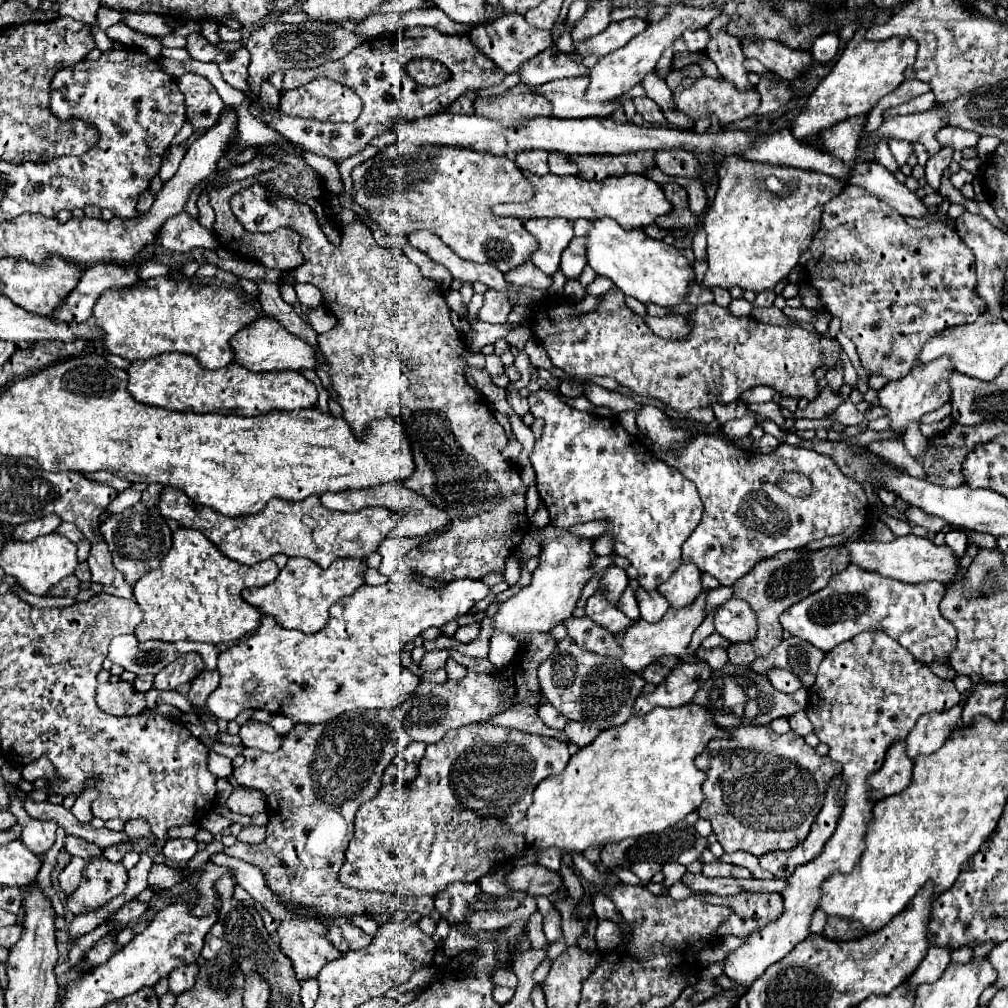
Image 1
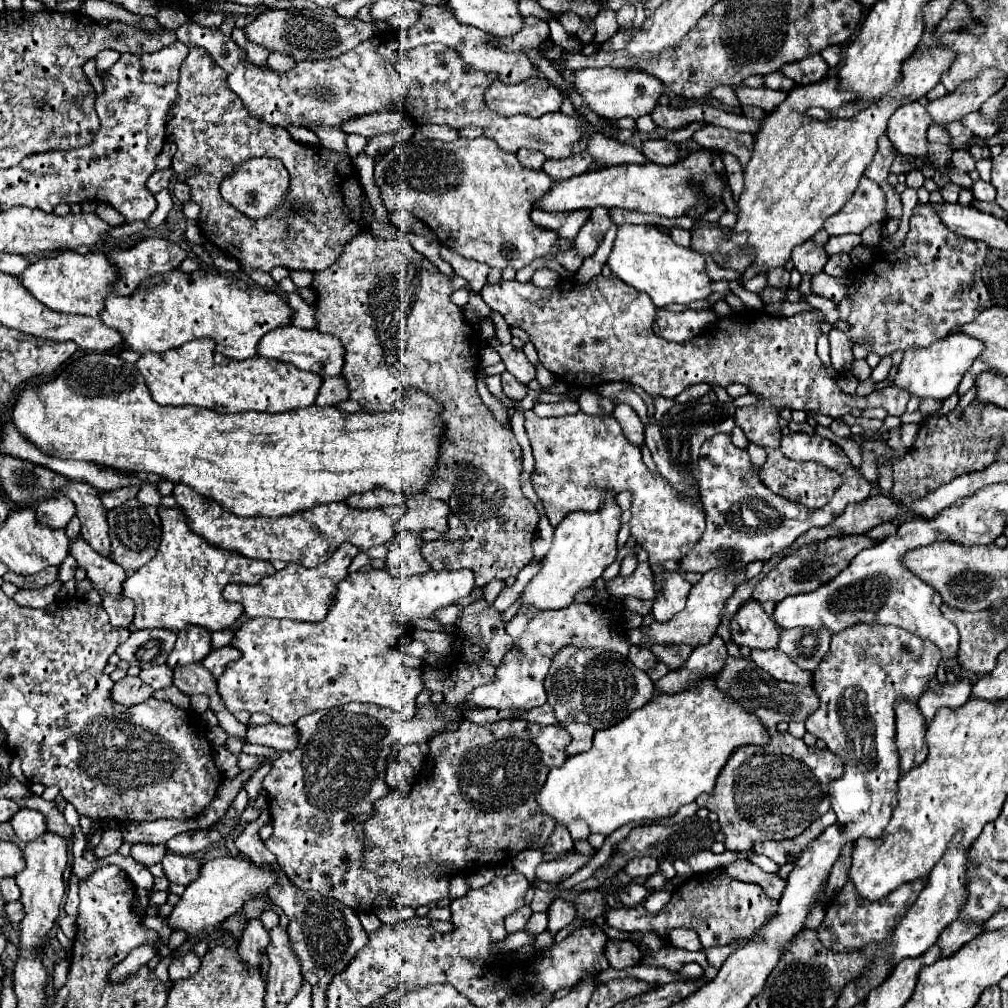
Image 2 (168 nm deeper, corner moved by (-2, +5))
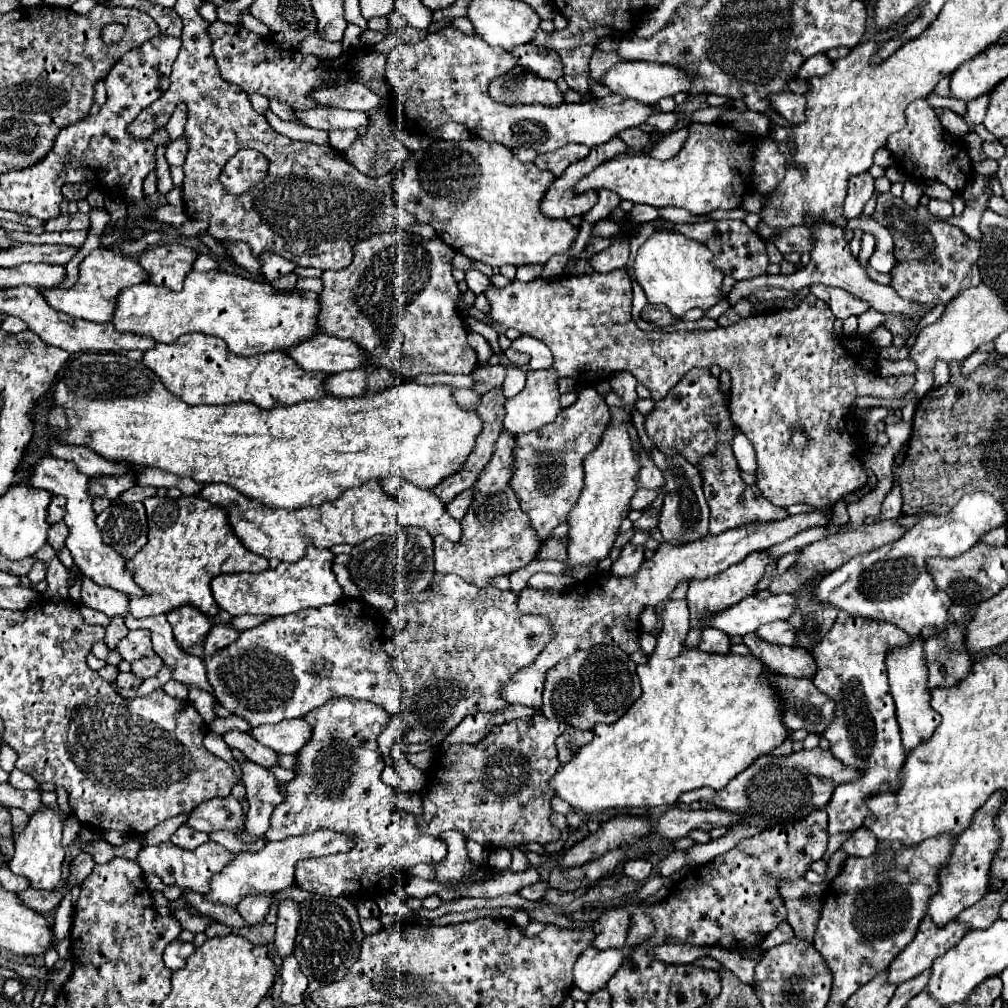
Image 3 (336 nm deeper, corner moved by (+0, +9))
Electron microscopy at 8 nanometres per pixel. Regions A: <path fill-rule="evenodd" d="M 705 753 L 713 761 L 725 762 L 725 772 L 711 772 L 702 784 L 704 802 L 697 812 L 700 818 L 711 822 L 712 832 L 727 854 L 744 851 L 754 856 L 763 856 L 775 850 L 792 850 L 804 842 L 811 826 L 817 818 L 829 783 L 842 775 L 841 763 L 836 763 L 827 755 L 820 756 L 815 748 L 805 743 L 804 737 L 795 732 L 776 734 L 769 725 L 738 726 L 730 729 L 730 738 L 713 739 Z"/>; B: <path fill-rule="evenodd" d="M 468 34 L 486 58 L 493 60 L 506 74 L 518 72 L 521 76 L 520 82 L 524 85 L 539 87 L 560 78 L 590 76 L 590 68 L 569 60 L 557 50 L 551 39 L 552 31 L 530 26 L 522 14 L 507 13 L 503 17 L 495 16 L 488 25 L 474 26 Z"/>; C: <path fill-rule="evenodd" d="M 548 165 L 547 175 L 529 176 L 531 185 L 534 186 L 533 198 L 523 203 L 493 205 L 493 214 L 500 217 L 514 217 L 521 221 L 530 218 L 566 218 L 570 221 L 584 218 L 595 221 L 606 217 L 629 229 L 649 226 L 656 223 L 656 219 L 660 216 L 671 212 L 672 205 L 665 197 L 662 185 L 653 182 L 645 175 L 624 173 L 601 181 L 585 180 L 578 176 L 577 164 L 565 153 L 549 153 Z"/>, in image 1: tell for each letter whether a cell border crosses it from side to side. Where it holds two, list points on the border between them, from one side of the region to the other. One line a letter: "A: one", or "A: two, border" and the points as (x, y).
A: one
B: two, border (553, 46), (524, 61), (517, 68), (518, 71)
C: two, border (549, 173), (563, 175), (577, 175)

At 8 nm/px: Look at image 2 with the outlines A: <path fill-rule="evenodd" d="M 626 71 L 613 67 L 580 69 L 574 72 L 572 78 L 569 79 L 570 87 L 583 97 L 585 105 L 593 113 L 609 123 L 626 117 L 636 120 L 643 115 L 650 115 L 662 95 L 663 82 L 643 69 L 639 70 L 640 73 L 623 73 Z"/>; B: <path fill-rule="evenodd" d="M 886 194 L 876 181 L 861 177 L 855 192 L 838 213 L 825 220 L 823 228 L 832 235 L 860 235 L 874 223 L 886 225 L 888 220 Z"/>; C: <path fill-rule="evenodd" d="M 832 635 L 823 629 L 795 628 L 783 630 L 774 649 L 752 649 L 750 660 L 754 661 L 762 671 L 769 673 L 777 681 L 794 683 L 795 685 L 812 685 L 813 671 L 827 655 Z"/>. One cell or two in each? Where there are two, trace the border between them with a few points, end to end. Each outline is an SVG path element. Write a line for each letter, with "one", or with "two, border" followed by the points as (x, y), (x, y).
A: one
B: one
C: two, border (776, 648), (798, 666), (812, 672)

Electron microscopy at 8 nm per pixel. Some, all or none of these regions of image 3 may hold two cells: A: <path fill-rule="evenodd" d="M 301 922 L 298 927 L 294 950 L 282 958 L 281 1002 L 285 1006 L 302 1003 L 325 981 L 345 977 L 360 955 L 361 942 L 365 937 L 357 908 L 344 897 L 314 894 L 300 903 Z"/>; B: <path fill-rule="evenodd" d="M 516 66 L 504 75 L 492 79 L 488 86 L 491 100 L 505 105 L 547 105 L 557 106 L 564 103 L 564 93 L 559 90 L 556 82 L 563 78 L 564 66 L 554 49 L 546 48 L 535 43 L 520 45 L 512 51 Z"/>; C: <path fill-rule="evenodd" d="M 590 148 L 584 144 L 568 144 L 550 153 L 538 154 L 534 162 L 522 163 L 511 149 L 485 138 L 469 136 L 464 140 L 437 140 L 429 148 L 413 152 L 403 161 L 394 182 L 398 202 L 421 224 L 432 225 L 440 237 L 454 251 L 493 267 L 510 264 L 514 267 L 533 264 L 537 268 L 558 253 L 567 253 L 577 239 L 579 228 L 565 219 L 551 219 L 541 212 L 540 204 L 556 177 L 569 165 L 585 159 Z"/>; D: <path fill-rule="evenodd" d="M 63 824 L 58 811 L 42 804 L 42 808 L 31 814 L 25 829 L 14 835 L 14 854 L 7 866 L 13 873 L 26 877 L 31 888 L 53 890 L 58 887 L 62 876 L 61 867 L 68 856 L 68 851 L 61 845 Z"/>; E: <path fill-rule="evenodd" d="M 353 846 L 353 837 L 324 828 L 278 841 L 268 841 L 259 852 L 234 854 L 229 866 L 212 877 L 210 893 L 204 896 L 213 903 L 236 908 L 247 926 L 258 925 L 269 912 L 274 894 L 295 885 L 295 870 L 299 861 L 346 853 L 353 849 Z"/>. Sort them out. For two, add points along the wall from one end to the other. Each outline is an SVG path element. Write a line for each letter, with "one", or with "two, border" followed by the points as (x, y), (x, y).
A: two, border (292, 951), (300, 970), (307, 980), (303, 993), (305, 996)
B: two, border (516, 66), (527, 67), (542, 78), (555, 82)
C: two, border (533, 162), (541, 169), (551, 172), (555, 177)
D: one
E: two, border (273, 894), (267, 891), (248, 894), (236, 907)

